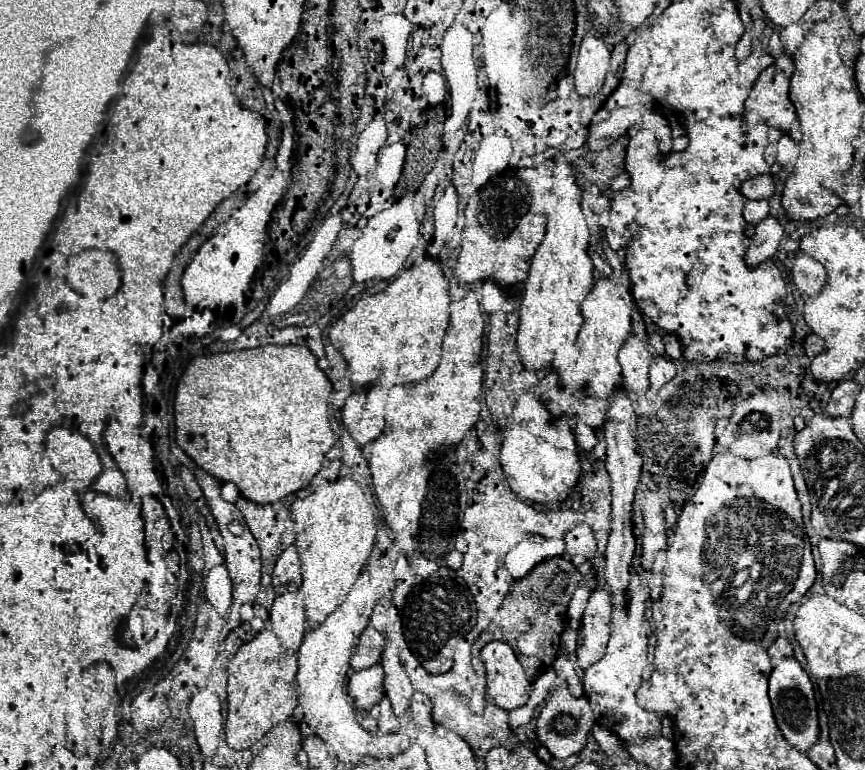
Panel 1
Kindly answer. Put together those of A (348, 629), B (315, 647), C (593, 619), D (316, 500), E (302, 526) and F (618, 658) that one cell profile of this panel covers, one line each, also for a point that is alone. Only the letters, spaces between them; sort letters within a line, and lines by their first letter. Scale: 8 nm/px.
A B
C
D E
F

